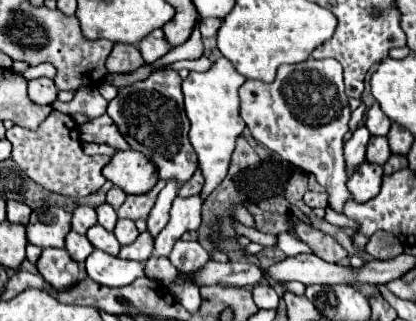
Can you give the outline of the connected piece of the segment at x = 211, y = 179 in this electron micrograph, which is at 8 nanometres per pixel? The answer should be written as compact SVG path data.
M220 57L212 63L212 67L204 73L190 73L184 81L182 81L182 91L184 91L184 105L186 105L186 115L190 119L190 143L194 147L194 151L198 153L198 161L204 173L204 189L200 191L200 195L206 199L206 195L210 195L220 181L226 177L228 173L228 163L230 163L230 155L234 151L234 143L236 139L242 135L244 131L244 121L240 117L240 101L238 101L238 87L246 81L246 77L242 77L234 65Z

